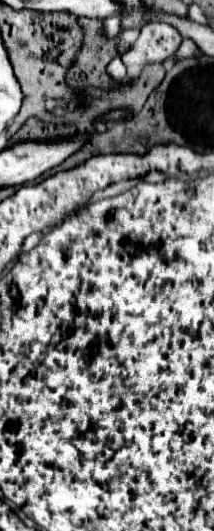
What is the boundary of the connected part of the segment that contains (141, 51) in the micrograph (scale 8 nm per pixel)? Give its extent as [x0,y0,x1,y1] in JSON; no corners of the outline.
[122,22,196,72]

